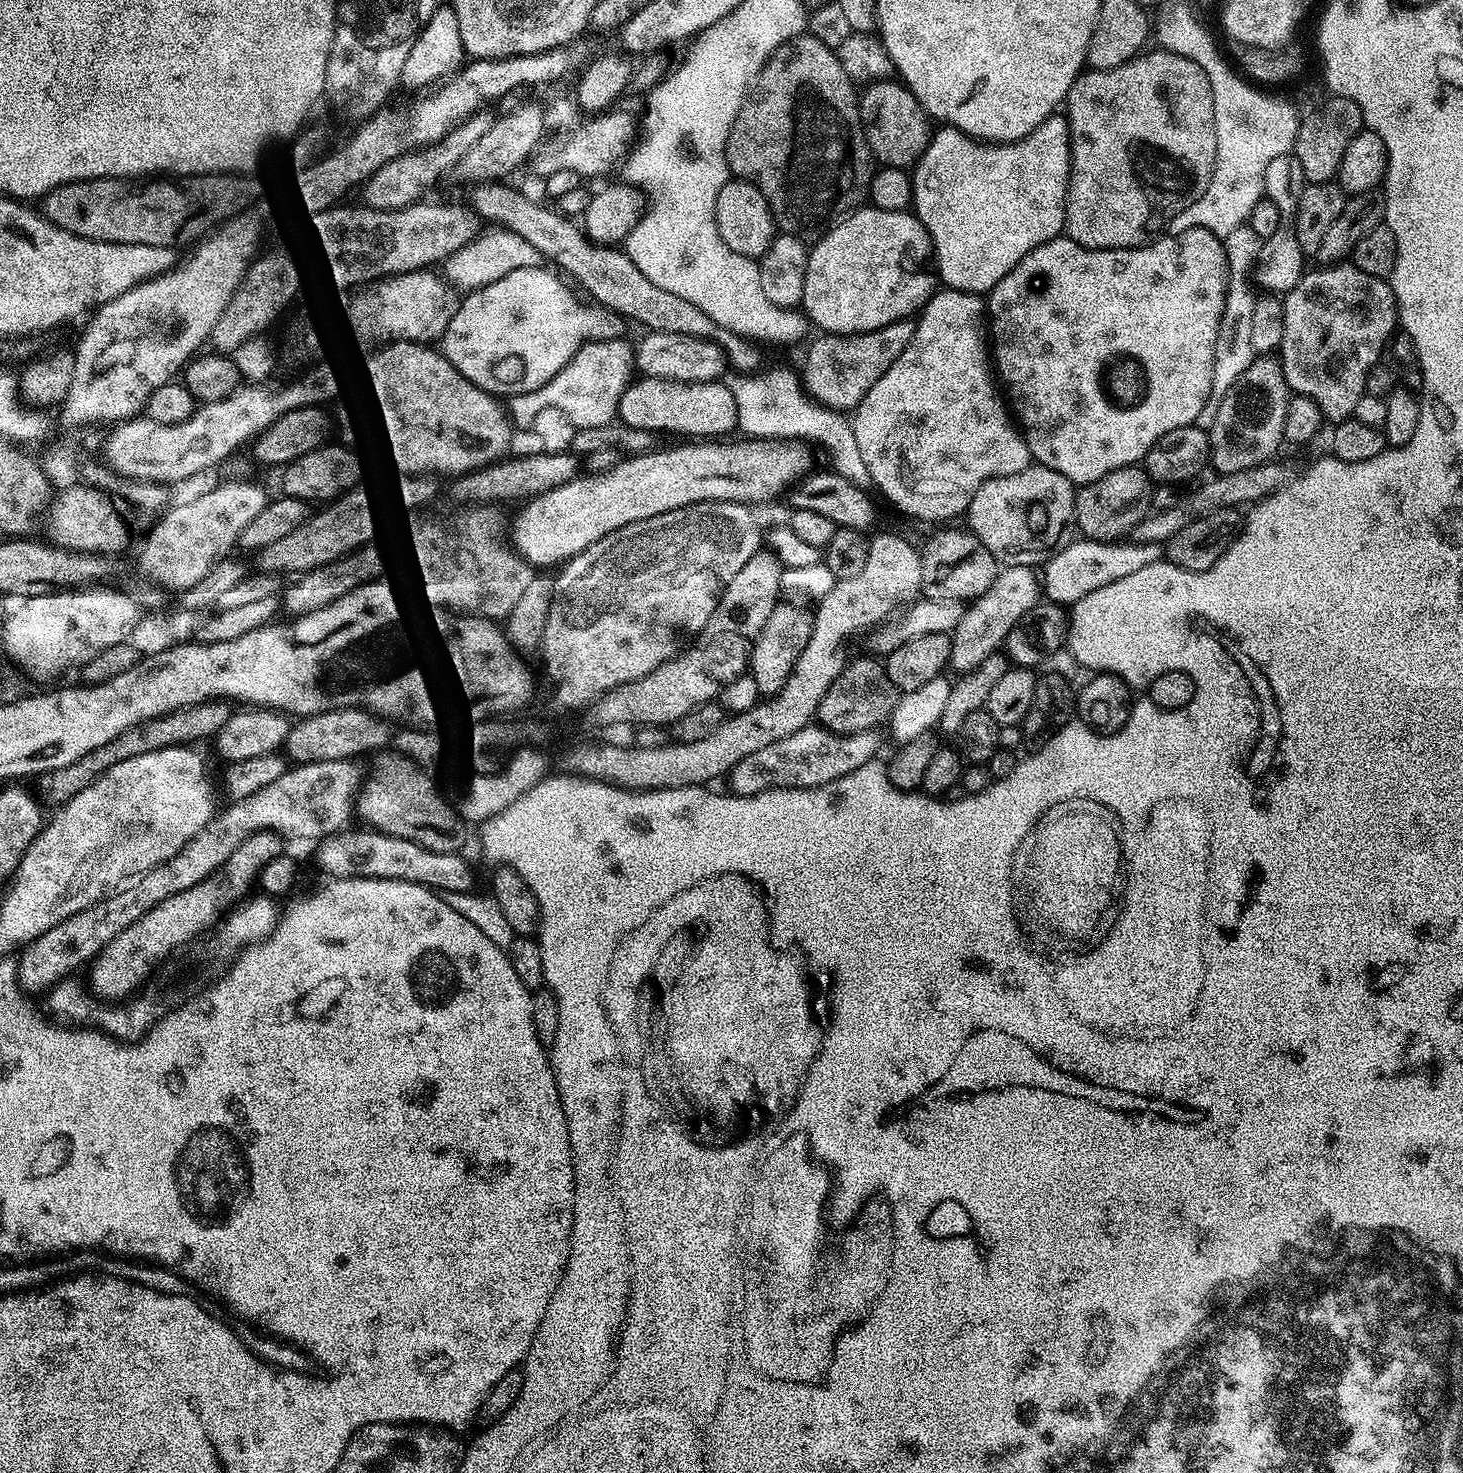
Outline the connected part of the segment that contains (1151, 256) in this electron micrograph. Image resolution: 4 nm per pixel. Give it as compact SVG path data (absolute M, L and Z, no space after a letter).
M1191 228L1177 236L1164 234L1150 244L1143 244L1141 248L1084 248L1061 234L1055 240L1030 250L1030 254L1026 254L1026 258L1022 258L1022 262L1018 262L1018 266L1014 266L1014 270L1010 270L1010 274L995 284L986 296L986 328L992 331L990 356L994 361L994 372L999 383L1008 387L1006 404L1014 413L1029 457L1039 467L1054 470L1071 480L1073 485L1083 486L1119 468L1139 465L1150 446L1154 446L1162 434L1195 424L1198 410L1206 406L1210 394L1214 346L1218 338L1218 326L1222 322L1227 285L1228 263L1224 241L1205 228Z

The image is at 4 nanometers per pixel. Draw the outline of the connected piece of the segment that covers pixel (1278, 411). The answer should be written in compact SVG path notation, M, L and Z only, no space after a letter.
M1261 355L1230 386L1230 390L1222 398L1222 406L1218 406L1218 415L1214 417L1214 426L1206 429L1208 434L1208 459L1211 467L1216 467L1219 474L1234 474L1238 470L1253 468L1259 464L1267 464L1272 456L1284 444L1282 422L1286 422L1286 406L1288 405L1288 384L1284 381L1284 371L1280 369L1279 359L1271 355Z

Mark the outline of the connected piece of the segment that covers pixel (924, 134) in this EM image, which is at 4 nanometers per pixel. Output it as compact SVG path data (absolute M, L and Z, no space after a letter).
M895 79L878 80L869 83L865 88L868 89L865 92L861 91L858 96L858 111L860 130L864 133L864 141L868 143L869 152L881 165L911 169L928 145L929 117L920 103L912 97L912 93L904 87L903 83Z

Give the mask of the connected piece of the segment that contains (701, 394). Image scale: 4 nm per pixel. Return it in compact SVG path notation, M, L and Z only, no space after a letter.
M657 376L633 379L620 399L619 423L655 434L677 432L682 438L724 436L736 432L736 403L731 387L724 382L685 384L682 380L660 380Z

